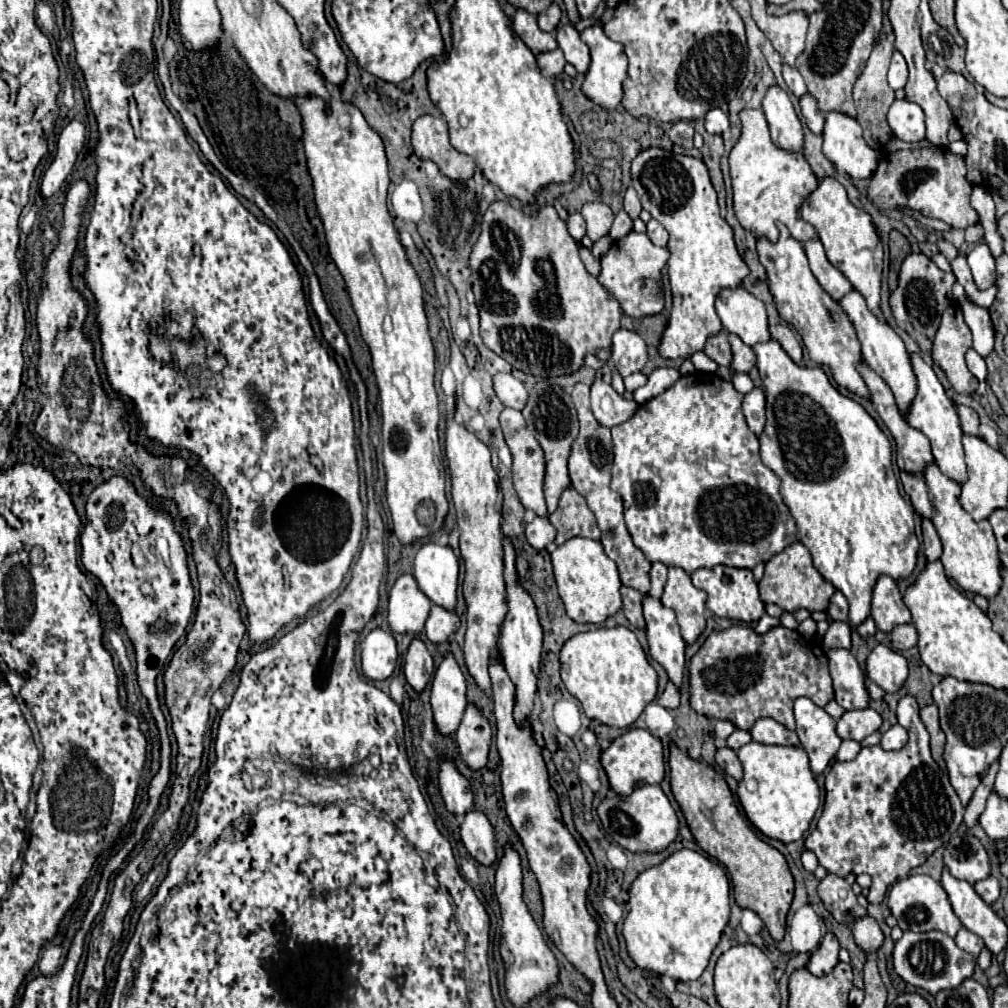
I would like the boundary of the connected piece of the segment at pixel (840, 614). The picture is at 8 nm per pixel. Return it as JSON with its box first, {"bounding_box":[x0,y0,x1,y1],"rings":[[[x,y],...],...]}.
{"bounding_box":[827,591,849,621],"rings":[[[837,591],[833,597],[831,597],[831,603],[827,607],[827,613],[831,619],[835,621],[847,621],[849,619],[849,603],[847,599],[843,597],[841,591]]]}

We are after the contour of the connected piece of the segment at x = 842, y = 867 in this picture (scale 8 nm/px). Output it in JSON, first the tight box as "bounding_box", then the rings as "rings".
{"bounding_box":[805,695,965,905],"rings":[[[903,695],[897,705],[899,725],[909,731],[909,741],[899,751],[886,751],[880,745],[863,747],[853,761],[837,761],[831,765],[825,777],[825,805],[817,821],[817,827],[805,839],[805,849],[813,851],[829,873],[847,877],[849,873],[871,875],[869,903],[879,905],[887,893],[887,887],[899,879],[905,879],[911,869],[925,863],[925,859],[939,849],[963,823],[965,807],[961,805],[949,777],[929,751],[929,733],[919,719],[919,705],[913,695]]]}

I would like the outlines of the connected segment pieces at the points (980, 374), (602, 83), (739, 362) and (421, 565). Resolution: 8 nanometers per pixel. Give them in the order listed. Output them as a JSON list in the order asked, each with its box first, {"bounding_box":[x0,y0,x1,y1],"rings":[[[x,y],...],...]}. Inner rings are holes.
[{"bounding_box":[967,347,987,381],"rings":[[[973,347],[967,351],[967,367],[969,367],[969,371],[971,371],[979,381],[985,381],[985,377],[987,377],[985,359],[983,359]]]},{"bounding_box":[581,25,627,109],"rings":[[[593,25],[593,27],[587,27],[583,33],[581,33],[581,39],[589,45],[591,49],[591,65],[585,73],[585,81],[583,81],[583,95],[587,99],[591,99],[593,103],[597,103],[599,107],[603,109],[617,109],[621,99],[623,99],[623,79],[627,75],[627,57],[623,53],[623,45],[617,43],[617,41],[611,41],[605,33],[603,33],[603,27],[601,25]]]},{"bounding_box":[727,333,757,373],"rings":[[[727,333],[727,339],[731,343],[731,351],[733,351],[733,363],[731,363],[731,369],[739,371],[739,373],[749,373],[757,361],[755,357],[755,351],[753,347],[745,345],[737,335],[733,333]]]},{"bounding_box":[413,543,459,609],"rings":[[[423,543],[415,555],[413,575],[421,591],[445,609],[455,609],[459,563],[449,545]]]}]

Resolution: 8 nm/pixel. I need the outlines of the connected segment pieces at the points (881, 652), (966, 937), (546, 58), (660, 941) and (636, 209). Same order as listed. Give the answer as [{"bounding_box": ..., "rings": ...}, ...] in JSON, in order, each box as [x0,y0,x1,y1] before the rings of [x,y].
[{"bounding_box":[867,643,907,693],"rings":[[[879,643],[867,657],[867,677],[887,693],[899,691],[907,679],[907,661],[901,653]]]},{"bounding_box":[955,929,985,959],"rings":[[[961,929],[961,931],[957,933],[957,937],[955,937],[955,943],[957,943],[957,945],[963,949],[963,951],[971,953],[975,959],[979,957],[981,949],[985,947],[983,939],[981,939],[981,937],[977,937],[975,933],[971,933],[969,929]]]},{"bounding_box":[537,49,567,77],"rings":[[[553,49],[547,53],[539,53],[537,63],[539,63],[539,69],[545,77],[557,77],[563,73],[563,67],[567,61],[565,61],[565,55],[561,49]]]},{"bounding_box":[623,849,729,981],"rings":[[[691,849],[675,851],[661,865],[643,871],[629,889],[629,913],[623,923],[623,937],[631,959],[637,963],[637,967],[659,975],[669,975],[675,981],[699,979],[721,939],[723,929],[727,927],[729,903],[729,879],[721,865]]]},{"bounding_box":[625,185,641,219],"rings":[[[629,185],[627,191],[625,191],[625,211],[631,219],[637,219],[639,213],[641,213],[641,203],[639,203],[639,197],[635,193],[635,189]]]}]

